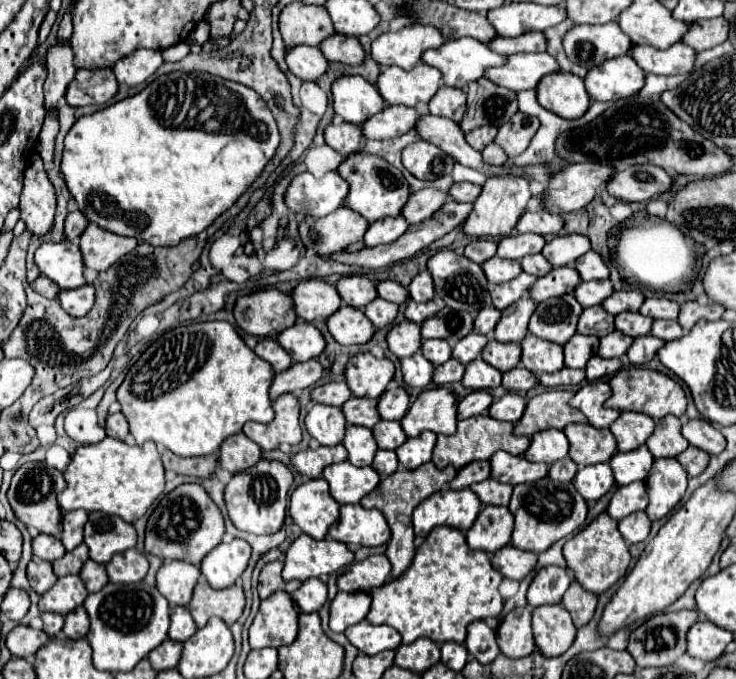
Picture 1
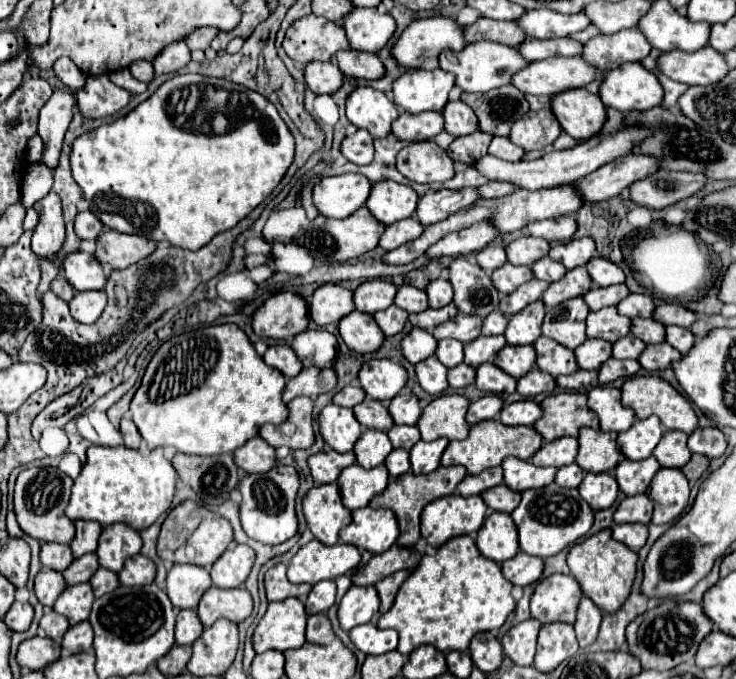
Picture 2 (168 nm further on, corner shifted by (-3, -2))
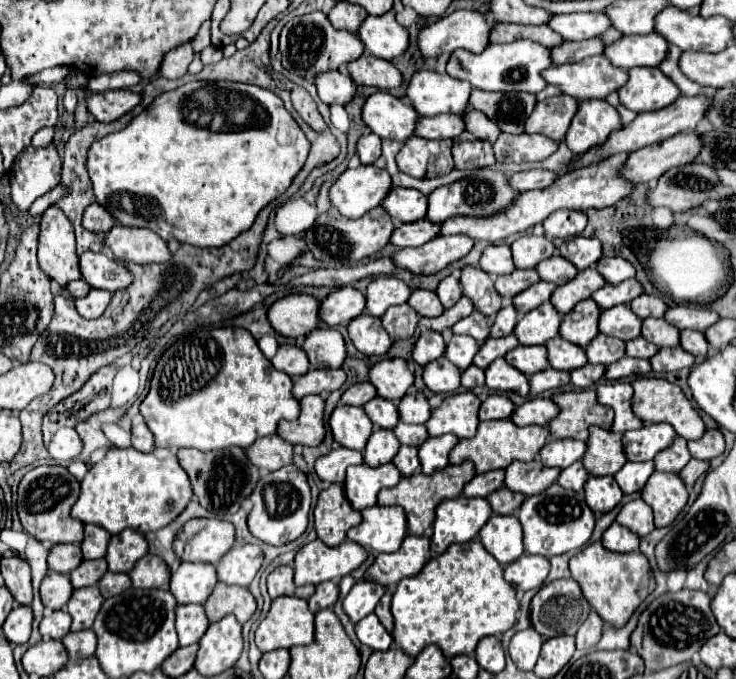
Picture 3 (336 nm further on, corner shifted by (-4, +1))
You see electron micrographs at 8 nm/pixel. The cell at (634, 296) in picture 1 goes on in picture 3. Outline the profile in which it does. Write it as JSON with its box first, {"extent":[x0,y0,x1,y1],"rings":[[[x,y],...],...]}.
{"extent":[631,294,667,318],"rings":[[[641,294],[637,296],[637,300],[631,302],[631,310],[639,316],[639,318],[661,318],[667,310],[667,304],[659,298],[659,296],[649,296],[649,294]]]}

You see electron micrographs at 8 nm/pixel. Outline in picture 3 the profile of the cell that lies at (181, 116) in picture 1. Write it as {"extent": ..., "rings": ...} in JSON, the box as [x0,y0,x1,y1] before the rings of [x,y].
{"extent":[87,80,309,248],"rings":[[[195,80],[195,82],[187,82],[179,88],[175,88],[171,92],[159,94],[149,104],[149,108],[143,114],[135,116],[125,128],[107,134],[101,140],[95,140],[89,148],[89,154],[87,154],[87,172],[89,172],[89,178],[93,182],[93,192],[95,192],[97,204],[101,204],[119,224],[135,226],[135,228],[149,228],[149,230],[157,232],[163,240],[175,238],[179,242],[187,242],[187,244],[205,248],[205,246],[227,244],[233,236],[247,230],[253,224],[253,220],[257,218],[259,210],[263,206],[267,206],[271,200],[275,200],[277,196],[281,196],[289,188],[291,180],[301,170],[307,154],[309,154],[309,142],[307,142],[303,130],[291,118],[291,114],[285,110],[281,98],[277,94],[273,94],[271,90],[263,90],[259,86],[241,84],[241,82],[203,82],[203,80]]]}

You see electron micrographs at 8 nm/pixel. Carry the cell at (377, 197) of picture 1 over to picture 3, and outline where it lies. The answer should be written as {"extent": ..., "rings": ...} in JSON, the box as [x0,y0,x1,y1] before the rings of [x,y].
{"extent":[381,188,427,222],"rings":[[[391,188],[381,206],[391,218],[401,222],[415,222],[427,214],[427,196],[413,188]]]}

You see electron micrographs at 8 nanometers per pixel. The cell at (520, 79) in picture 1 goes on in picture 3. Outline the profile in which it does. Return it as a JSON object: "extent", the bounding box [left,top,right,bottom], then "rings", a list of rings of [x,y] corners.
{"extent":[541,54,627,100],"rings":[[[603,54],[575,64],[561,64],[541,72],[543,80],[575,100],[605,98],[627,82],[627,72],[615,68]]]}

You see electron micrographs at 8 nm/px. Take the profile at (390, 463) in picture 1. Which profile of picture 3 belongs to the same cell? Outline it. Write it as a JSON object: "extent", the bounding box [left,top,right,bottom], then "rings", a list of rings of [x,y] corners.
{"extent":[393,446,419,476],"rings":[[[401,446],[397,456],[393,458],[393,464],[397,466],[397,470],[403,476],[411,476],[413,472],[419,470],[419,456],[417,456],[417,448],[413,446]]]}

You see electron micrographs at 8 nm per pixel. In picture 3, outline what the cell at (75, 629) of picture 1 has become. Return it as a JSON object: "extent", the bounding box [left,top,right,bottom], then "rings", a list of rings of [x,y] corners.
{"extent":[63,630,97,660],"rings":[[[81,630],[81,632],[69,632],[63,638],[63,646],[69,652],[71,660],[81,660],[91,654],[95,654],[97,648],[97,638],[93,630]]]}

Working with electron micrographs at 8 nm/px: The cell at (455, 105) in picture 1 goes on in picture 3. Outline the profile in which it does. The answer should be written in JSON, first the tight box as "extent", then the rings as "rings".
{"extent":[463,110,499,144],"rings":[[[467,110],[463,112],[463,122],[465,122],[465,130],[471,132],[473,136],[477,138],[483,138],[483,140],[489,140],[491,144],[497,140],[499,136],[499,128],[497,124],[493,124],[493,120],[485,118],[485,114],[481,114],[479,110]]]}

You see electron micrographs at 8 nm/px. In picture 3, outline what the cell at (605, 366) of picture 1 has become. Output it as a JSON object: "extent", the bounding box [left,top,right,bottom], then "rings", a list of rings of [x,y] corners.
{"extent":[605,356,651,380],"rings":[[[623,356],[621,360],[607,366],[605,378],[607,380],[621,380],[621,378],[627,378],[631,374],[643,376],[643,374],[649,374],[649,372],[651,372],[651,364],[647,360],[637,360],[637,358]]]}

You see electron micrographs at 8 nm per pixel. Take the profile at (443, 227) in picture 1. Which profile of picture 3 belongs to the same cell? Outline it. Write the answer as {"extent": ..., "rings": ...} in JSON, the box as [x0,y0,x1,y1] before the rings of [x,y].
{"extent":[439,154,633,242],"rings":[[[627,154],[625,156],[611,156],[609,160],[603,160],[601,164],[557,176],[557,180],[551,186],[547,186],[543,190],[521,192],[519,196],[513,198],[513,202],[509,206],[505,206],[503,210],[499,210],[495,214],[479,216],[479,218],[475,218],[475,216],[453,216],[453,218],[449,218],[441,224],[439,234],[441,236],[445,236],[445,234],[465,234],[465,236],[471,236],[475,240],[499,242],[499,240],[503,240],[511,234],[529,230],[531,226],[543,222],[551,212],[561,210],[561,208],[565,208],[565,210],[583,210],[583,212],[589,210],[589,208],[607,208],[607,206],[615,204],[617,200],[625,198],[633,188],[633,184],[627,184],[617,174],[621,164],[625,162],[625,158],[627,158]]]}

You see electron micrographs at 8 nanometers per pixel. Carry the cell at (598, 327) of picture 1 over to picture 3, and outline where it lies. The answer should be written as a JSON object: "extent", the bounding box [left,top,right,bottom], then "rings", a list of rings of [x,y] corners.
{"extent":[599,304,641,340],"rings":[[[625,304],[601,310],[599,332],[605,336],[615,336],[621,340],[633,340],[641,334],[641,318],[631,312]]]}

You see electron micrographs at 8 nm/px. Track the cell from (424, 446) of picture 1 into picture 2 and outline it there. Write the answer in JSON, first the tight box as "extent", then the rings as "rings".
{"extent":[410,439,448,475],"rings":[[[436,439],[436,441],[418,441],[410,449],[410,463],[412,471],[416,475],[420,473],[432,473],[440,465],[440,457],[448,445],[448,439]]]}

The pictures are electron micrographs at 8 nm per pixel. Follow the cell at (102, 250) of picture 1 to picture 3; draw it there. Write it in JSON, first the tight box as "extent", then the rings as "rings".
{"extent":[103,224,171,264],"rings":[[[115,224],[105,234],[103,242],[111,250],[113,258],[121,262],[153,264],[153,262],[165,262],[171,256],[167,242],[149,228],[127,228]]]}

